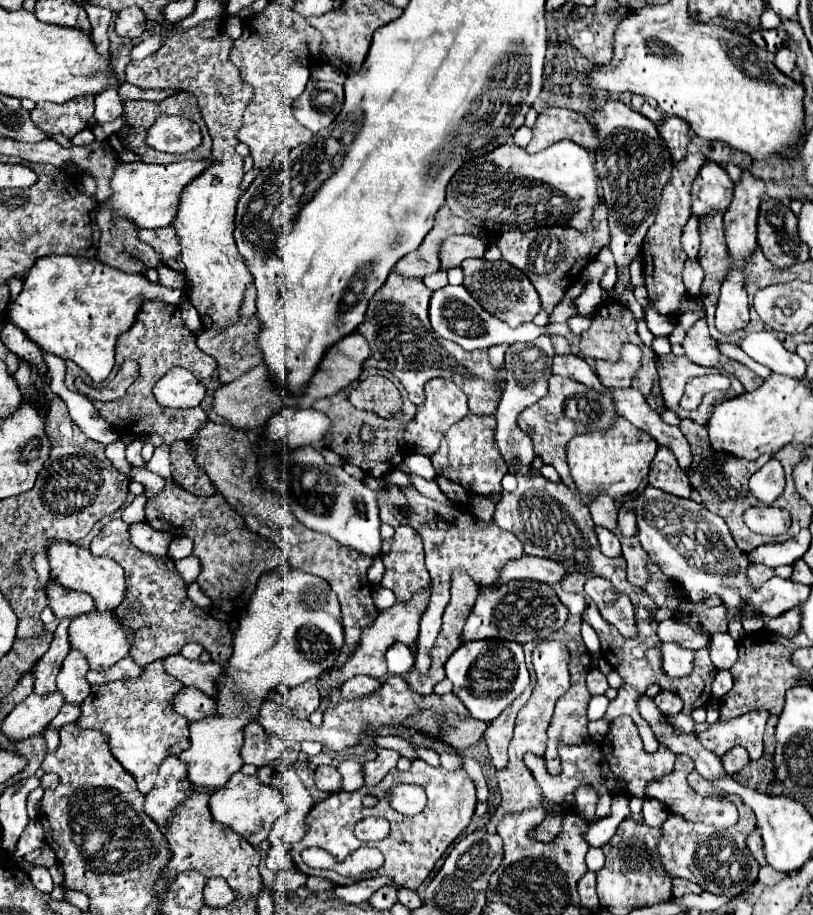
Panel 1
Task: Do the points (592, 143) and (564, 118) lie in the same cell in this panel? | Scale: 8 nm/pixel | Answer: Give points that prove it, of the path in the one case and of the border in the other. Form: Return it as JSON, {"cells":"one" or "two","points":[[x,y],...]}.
{"cells":"one","points":[[580,126],[566,121]]}

